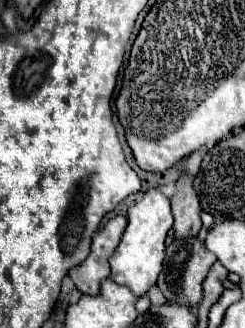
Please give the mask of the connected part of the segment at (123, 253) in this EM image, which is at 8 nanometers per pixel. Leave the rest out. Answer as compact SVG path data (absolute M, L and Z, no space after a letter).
M149 189L143 197L129 209L127 215L129 223L121 237L121 243L111 261L111 279L119 285L127 285L137 297L145 295L149 287L155 285L161 263L165 259L165 237L167 231L173 227L173 215L169 207L169 197L165 197L159 189Z

